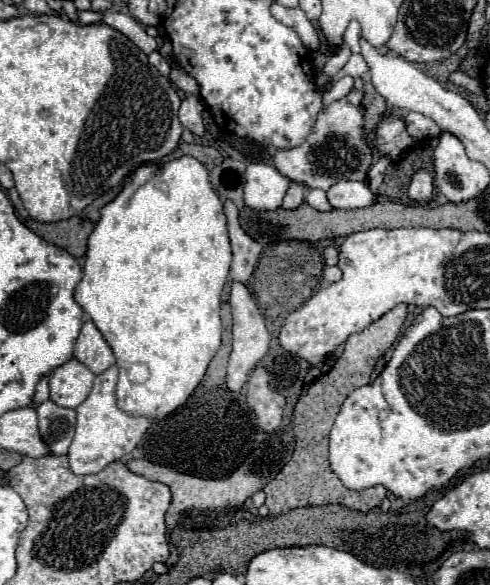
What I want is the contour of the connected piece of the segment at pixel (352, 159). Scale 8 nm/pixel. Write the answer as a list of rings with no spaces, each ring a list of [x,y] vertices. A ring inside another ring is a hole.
[[[352,89],[346,97],[324,105],[318,113],[314,131],[306,141],[290,151],[276,151],[274,165],[294,183],[302,183],[310,189],[330,189],[338,181],[366,181],[368,169],[374,163],[374,147],[364,131],[364,91]]]

